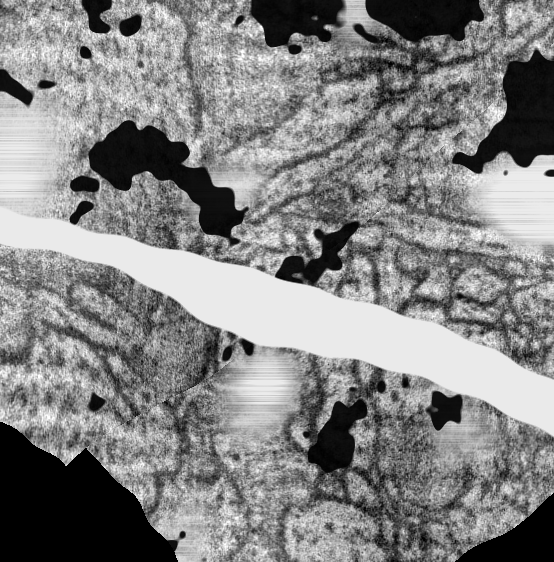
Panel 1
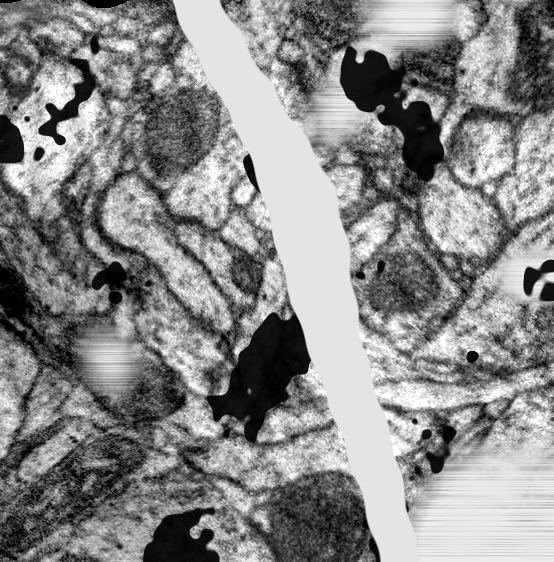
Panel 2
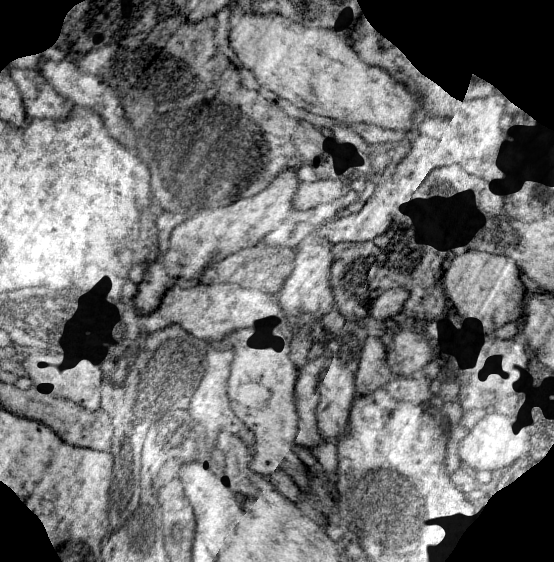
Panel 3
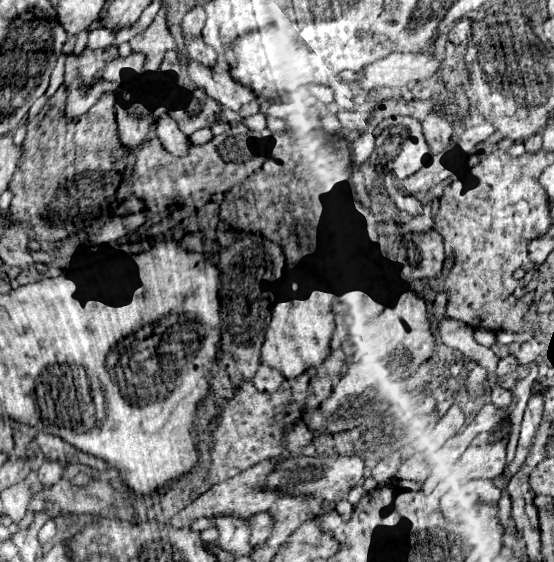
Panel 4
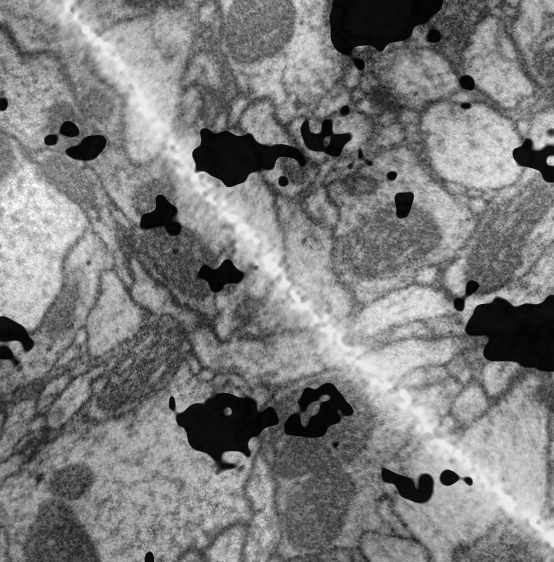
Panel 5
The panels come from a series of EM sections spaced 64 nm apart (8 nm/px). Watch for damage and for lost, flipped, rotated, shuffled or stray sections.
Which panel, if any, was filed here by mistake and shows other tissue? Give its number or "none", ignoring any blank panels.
4

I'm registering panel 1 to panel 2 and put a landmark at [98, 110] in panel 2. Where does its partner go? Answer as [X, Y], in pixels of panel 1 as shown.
[375, 538]

